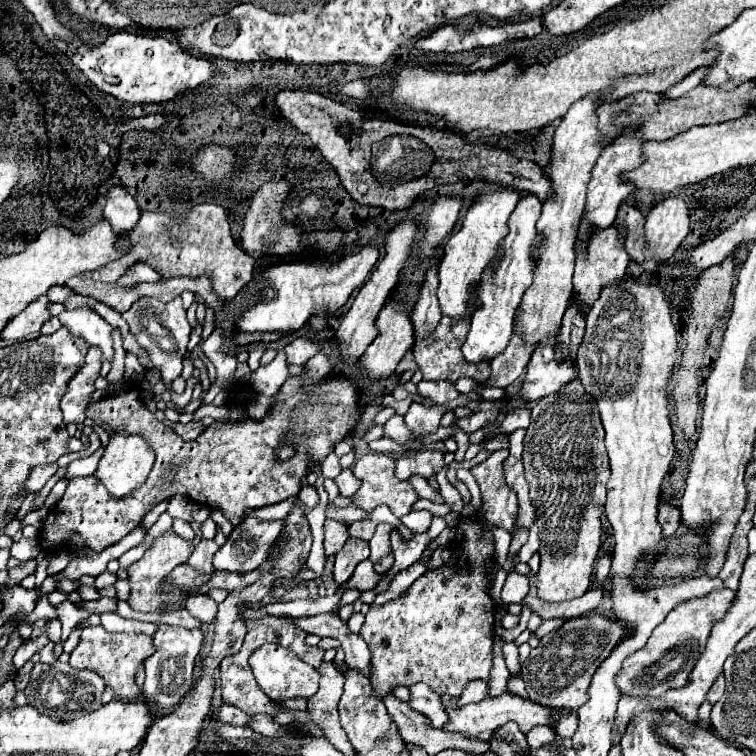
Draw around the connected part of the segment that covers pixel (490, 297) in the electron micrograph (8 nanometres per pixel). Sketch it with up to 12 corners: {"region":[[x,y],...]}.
{"region":[[535,194],[509,216],[501,254],[477,286],[463,344],[467,362],[491,360],[511,338],[533,282]]}

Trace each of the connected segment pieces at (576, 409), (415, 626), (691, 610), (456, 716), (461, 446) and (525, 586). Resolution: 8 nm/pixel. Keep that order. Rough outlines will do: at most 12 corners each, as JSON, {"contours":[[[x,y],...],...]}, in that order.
{"contours":[[[579,378],[533,404],[539,598],[583,596],[609,458]],[[471,472],[483,508],[461,518],[451,564],[373,608],[371,684],[459,696],[493,668],[491,528],[515,530],[501,472]],[[723,588],[677,604],[623,662],[625,696],[681,688],[709,630],[733,604]],[[509,692],[447,708],[443,732],[489,740],[517,722],[523,734],[553,724],[553,710]],[[455,430],[455,462],[461,462],[467,446],[469,438],[463,430]],[[509,572],[503,604],[521,604],[529,592],[527,576]]]}

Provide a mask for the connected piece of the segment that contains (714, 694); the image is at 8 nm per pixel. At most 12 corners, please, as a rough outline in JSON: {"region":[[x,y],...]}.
{"region":[[717,678],[707,694],[707,702],[715,704],[723,696],[725,678]]}

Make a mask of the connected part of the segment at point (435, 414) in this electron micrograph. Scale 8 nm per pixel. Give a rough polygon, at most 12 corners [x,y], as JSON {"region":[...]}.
{"region":[[467,400],[425,408],[413,402],[403,418],[409,430],[429,434],[437,430],[443,412]]}

